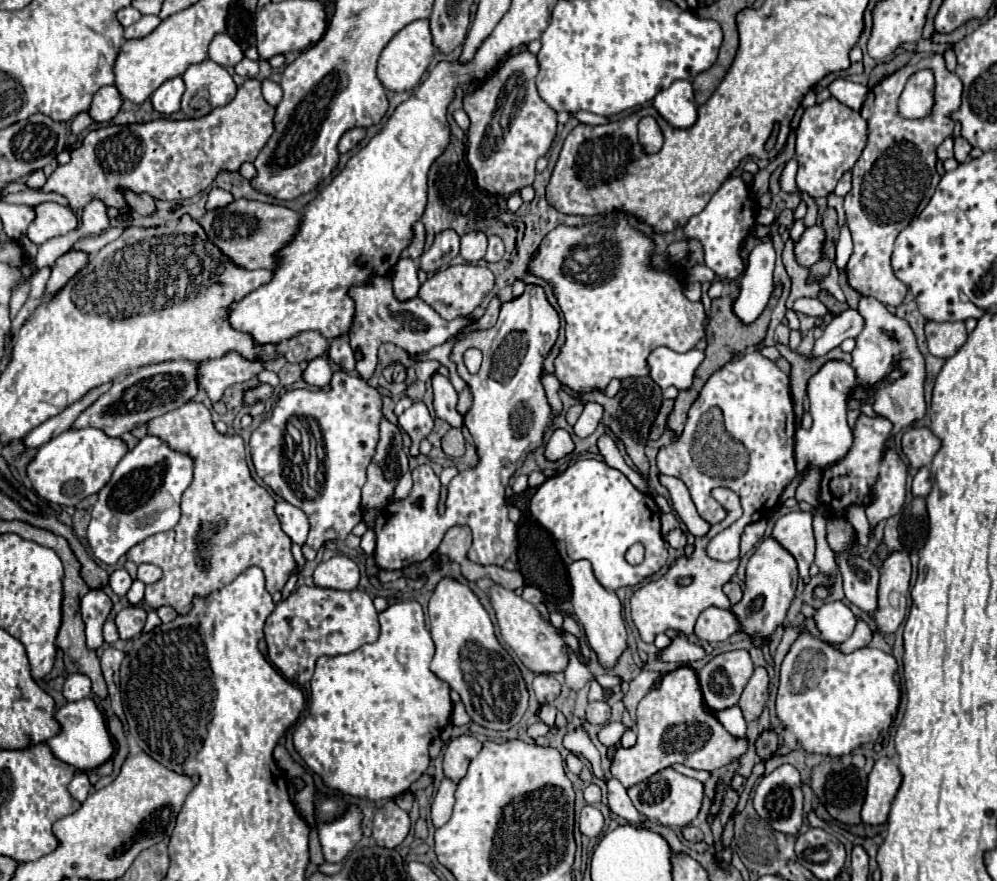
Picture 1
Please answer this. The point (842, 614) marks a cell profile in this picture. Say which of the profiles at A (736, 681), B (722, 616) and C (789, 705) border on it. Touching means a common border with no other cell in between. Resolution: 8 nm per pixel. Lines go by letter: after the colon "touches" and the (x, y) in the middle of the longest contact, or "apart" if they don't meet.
A: apart
B: apart
C: touches (826, 640)

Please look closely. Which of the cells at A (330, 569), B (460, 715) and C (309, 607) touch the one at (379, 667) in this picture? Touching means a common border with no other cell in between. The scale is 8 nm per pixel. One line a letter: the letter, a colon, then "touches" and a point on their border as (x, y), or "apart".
A: apart
B: touches (451, 713)
C: touches (347, 652)

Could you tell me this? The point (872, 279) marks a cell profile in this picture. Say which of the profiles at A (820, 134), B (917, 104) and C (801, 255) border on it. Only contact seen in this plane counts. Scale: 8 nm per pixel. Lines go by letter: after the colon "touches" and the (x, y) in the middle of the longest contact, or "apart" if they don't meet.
A: touches (867, 139)
B: touches (903, 89)
C: apart

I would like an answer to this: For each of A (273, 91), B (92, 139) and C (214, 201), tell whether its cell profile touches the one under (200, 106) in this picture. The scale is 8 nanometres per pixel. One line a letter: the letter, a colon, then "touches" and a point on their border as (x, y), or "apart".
A: apart
B: touches (215, 107)
C: apart

